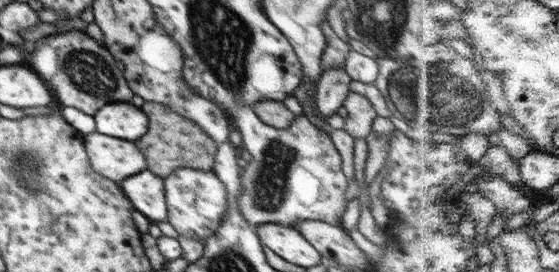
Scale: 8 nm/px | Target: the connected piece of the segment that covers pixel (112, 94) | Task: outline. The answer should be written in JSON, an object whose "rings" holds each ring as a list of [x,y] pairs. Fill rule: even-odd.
{"rings":[[[73,29],[47,35],[38,41],[26,42],[26,48],[32,53],[29,67],[38,70],[37,76],[52,86],[56,98],[64,106],[74,106],[84,114],[94,116],[102,106],[112,102],[128,102],[134,96],[110,51],[86,31]],[[94,94],[98,98],[94,98]]]}

